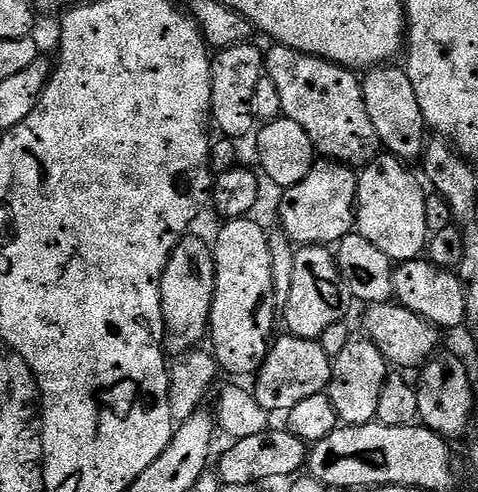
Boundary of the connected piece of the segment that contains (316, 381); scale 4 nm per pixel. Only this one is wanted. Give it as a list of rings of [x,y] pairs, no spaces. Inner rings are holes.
[[[294,336],[282,337],[276,337],[270,343],[267,359],[259,367],[254,379],[255,402],[268,412],[292,410],[294,406],[301,404],[301,400],[322,394],[331,385],[333,360],[319,347],[318,341]]]

